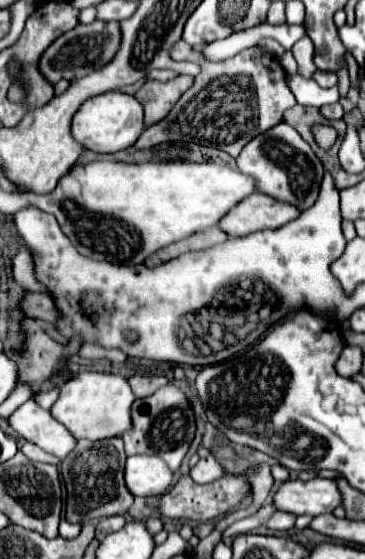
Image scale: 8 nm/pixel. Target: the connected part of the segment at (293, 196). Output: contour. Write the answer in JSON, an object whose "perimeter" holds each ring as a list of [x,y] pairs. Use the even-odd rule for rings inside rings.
{"perimeter":[[[285,122],[255,136],[237,156],[237,166],[243,174],[249,174],[257,180],[259,192],[295,204],[301,210],[307,210],[317,200],[325,172],[323,162],[315,156],[311,146],[301,138],[301,134],[295,128],[291,128]]]}

